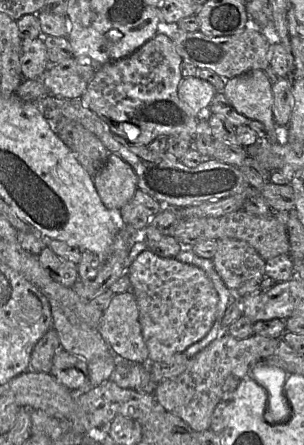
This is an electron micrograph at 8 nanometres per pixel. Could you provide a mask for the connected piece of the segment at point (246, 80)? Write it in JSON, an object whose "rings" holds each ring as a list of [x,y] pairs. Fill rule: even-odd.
{"rings":[[[253,70],[227,79],[221,92],[239,114],[264,124],[268,138],[277,141],[279,127],[273,118],[272,83],[265,71]]]}

